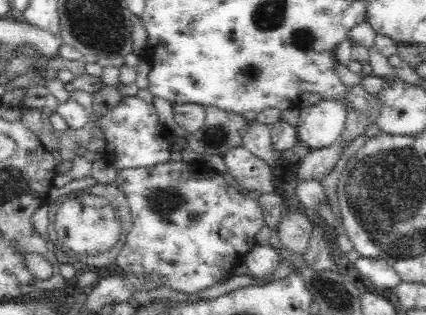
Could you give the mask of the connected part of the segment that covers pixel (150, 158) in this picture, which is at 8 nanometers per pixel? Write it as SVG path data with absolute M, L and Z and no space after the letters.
M123 95L113 109L99 118L99 129L106 139L104 158L118 170L168 162L174 151L172 137L164 134L167 127L158 118L158 112L152 103L148 104L138 95Z

